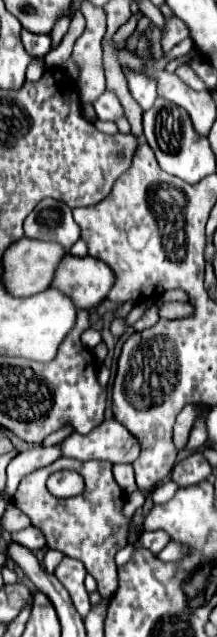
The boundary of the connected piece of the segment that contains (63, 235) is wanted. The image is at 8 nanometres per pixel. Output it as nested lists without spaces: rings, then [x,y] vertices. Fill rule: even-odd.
[[[43,199],[25,219],[25,237],[57,241],[67,249],[79,239],[79,225],[71,217],[71,207],[57,199]]]

